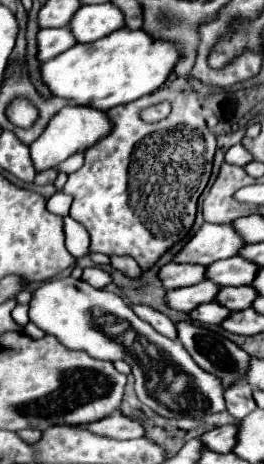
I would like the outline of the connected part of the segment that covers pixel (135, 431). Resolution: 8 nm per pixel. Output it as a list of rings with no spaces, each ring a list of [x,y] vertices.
[[[115,411],[113,415],[107,415],[105,419],[99,419],[97,423],[91,423],[91,425],[87,423],[83,427],[93,431],[95,435],[105,435],[105,437],[111,437],[111,439],[143,437],[143,427],[133,419],[127,419],[119,411]]]

